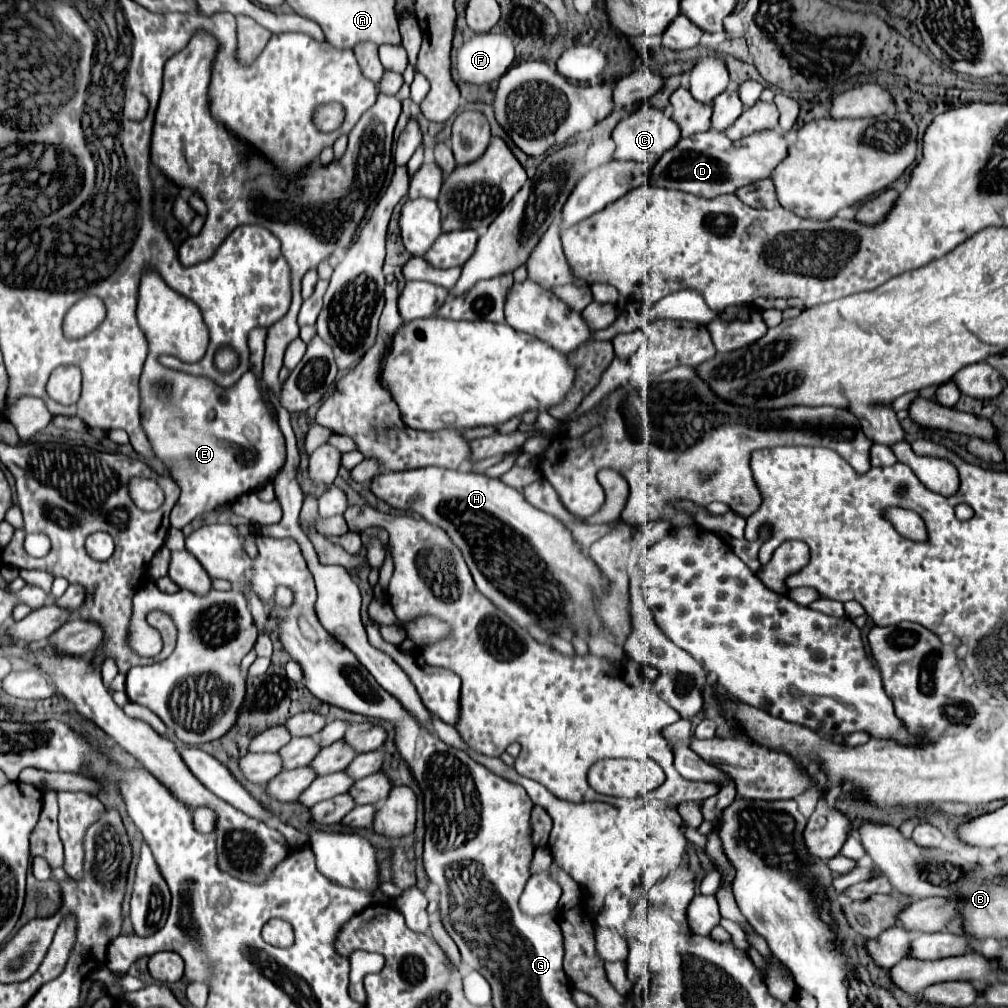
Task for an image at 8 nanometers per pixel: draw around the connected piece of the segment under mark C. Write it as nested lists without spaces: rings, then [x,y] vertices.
[[[642,103],[634,113],[624,117],[612,131],[612,139],[616,143],[614,159],[632,159],[646,165],[652,165],[660,159],[662,153],[666,153],[670,147],[674,147],[680,139],[680,127],[674,123],[670,115],[666,115],[662,109],[656,109],[648,103]]]

